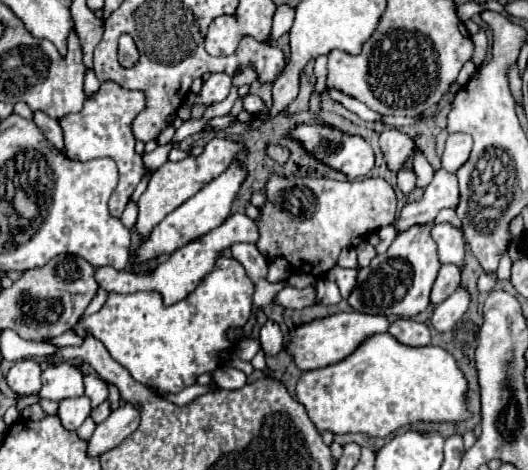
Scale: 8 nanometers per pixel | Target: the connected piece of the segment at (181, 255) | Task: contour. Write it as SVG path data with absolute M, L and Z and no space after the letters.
M232 214L226 218L226 222L222 222L222 226L210 230L208 234L204 234L202 238L196 238L192 242L188 242L186 246L178 248L176 252L172 252L164 262L160 262L154 270L138 274L138 272L118 272L110 266L104 268L96 268L96 282L100 288L104 288L108 294L118 292L118 294L130 294L130 292L158 292L164 300L166 306L180 302L184 298L188 298L188 294L192 294L198 286L198 282L202 282L202 278L206 278L206 274L210 274L210 270L214 270L218 258L224 254L224 250L228 250L234 242L258 242L258 226L254 220L250 220L246 214Z

